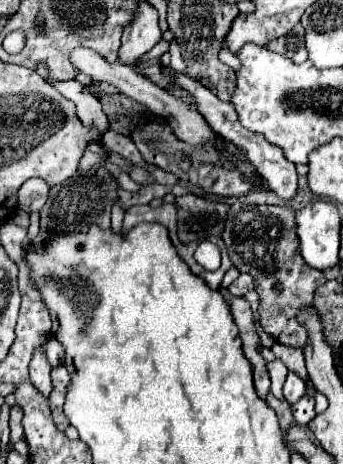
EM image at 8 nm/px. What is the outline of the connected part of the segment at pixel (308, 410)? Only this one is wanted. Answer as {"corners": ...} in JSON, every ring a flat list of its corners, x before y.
{"corners":[[306,395,306,397,302,397,302,401,298,401,298,405,292,405,292,415,294,415,294,423,296,425,306,427,316,417,314,397]]}

